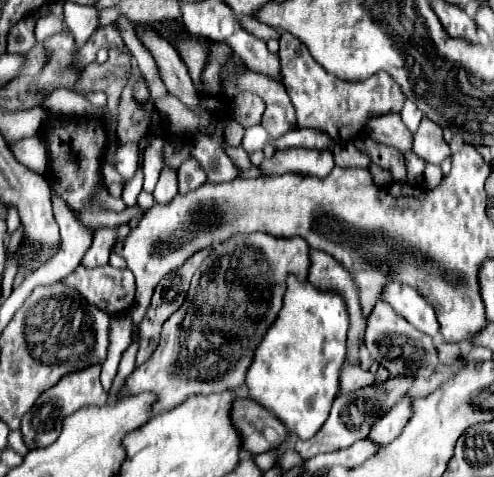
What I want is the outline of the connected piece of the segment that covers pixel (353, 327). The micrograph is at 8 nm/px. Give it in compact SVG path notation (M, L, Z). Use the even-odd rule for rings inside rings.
M312 251L310 253L310 269L308 269L308 281L314 283L318 289L334 289L346 299L348 315L350 315L350 331L348 331L348 353L352 357L358 357L358 341L360 333L366 327L366 321L360 311L358 291L352 277L348 277L346 269L336 263L330 255Z

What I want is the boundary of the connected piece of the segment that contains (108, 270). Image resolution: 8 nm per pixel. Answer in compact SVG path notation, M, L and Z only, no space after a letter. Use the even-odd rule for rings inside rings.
M78 265L62 283L82 293L92 305L108 315L126 313L134 303L136 287L128 269L114 269L112 265L86 269L84 265Z

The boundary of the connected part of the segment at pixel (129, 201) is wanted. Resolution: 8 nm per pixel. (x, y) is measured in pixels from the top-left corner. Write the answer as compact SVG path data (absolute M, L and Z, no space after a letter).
M140 167L140 173L136 173L136 177L122 189L122 199L126 201L126 207L136 205L136 199L142 191L142 181L144 181L144 173L142 173L142 167Z

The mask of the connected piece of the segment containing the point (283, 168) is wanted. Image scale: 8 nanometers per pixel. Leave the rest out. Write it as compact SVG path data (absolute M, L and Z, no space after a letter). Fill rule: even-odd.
M288 149L288 151L274 153L270 159L262 161L262 165L260 165L260 167L262 167L262 169L266 169L266 171L268 171L268 175L282 175L282 173L294 171L294 173L304 173L304 175L312 175L319 178L324 178L332 171L332 167L334 167L334 159L332 159L332 153L330 153L330 151Z

